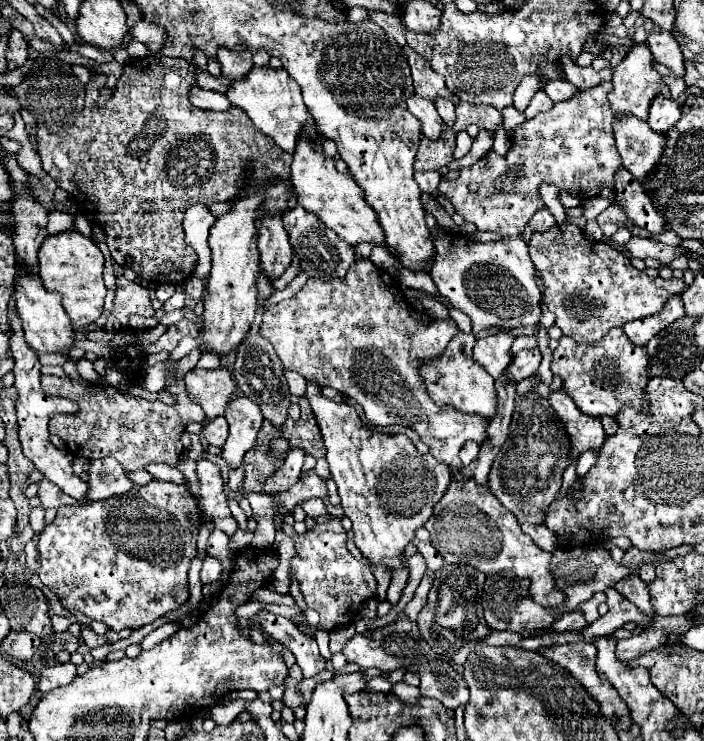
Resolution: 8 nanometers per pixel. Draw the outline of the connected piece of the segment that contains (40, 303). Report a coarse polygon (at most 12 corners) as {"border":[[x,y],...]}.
{"border":[[18,268],[24,338],[38,354],[64,354],[74,328],[38,276]]}

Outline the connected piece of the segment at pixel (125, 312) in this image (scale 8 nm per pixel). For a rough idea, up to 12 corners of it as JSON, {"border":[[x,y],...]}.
{"border":[[118,278],[112,316],[126,330],[130,314],[154,316],[146,288]]}

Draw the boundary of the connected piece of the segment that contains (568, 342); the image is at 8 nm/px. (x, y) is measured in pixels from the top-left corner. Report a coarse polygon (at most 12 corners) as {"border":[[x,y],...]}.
{"border":[[622,328],[562,336],[552,374],[580,412],[648,414],[648,350]]}

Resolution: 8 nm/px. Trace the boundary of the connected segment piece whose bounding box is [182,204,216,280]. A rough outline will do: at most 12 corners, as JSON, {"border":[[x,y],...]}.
{"border":[[192,204],[184,212],[186,242],[196,250],[194,276],[210,272],[208,230],[214,216],[208,206]]}

